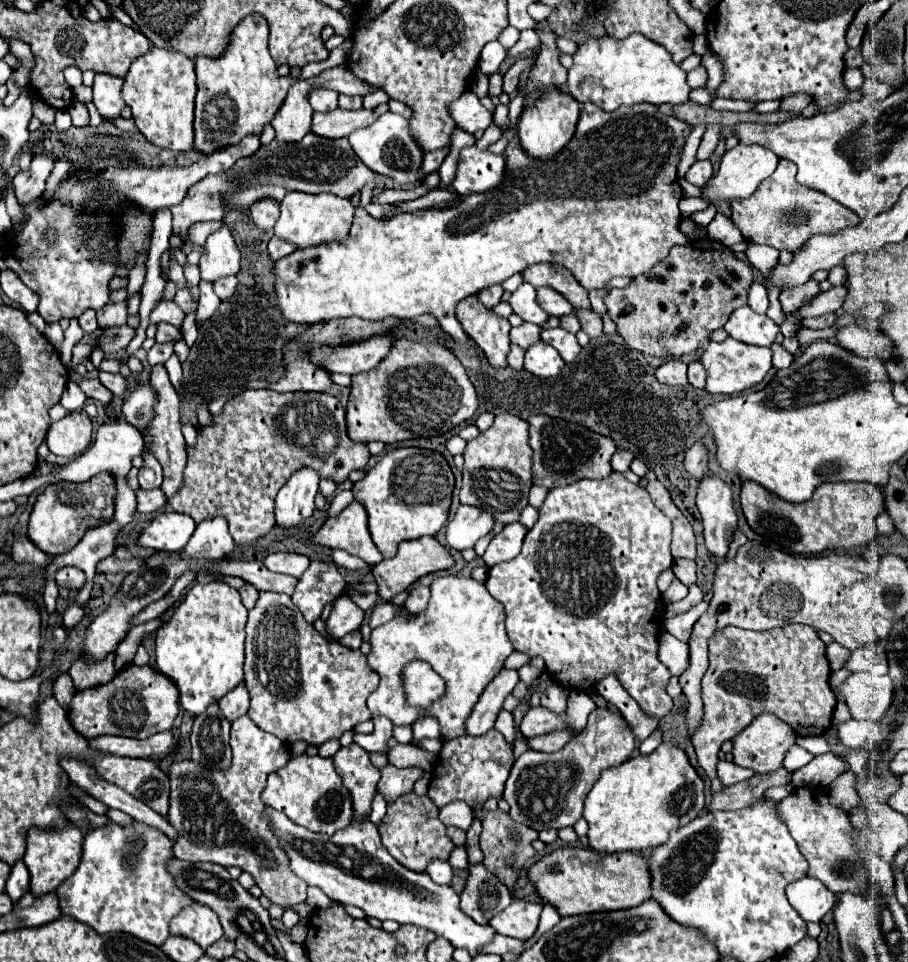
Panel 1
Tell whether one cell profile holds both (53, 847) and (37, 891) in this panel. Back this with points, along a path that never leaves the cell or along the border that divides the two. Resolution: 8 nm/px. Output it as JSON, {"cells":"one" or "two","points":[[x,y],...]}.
{"cells":"one","points":[[51,873]]}

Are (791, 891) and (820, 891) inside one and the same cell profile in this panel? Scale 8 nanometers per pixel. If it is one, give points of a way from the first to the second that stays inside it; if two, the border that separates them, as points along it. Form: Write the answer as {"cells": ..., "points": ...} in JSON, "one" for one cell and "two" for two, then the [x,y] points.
{"cells":"one","points":[[810,900]]}

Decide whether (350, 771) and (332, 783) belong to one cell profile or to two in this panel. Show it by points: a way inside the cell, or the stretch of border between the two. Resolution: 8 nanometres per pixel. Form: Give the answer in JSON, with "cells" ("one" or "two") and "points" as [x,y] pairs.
{"cells":"two","points":[[331,758],[333,760],[336,772],[342,777],[343,783],[346,785],[346,788],[350,791],[353,806],[352,821]]}

